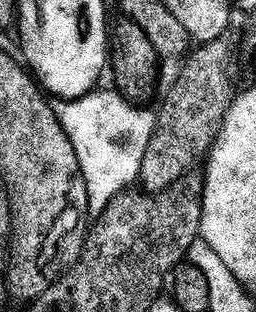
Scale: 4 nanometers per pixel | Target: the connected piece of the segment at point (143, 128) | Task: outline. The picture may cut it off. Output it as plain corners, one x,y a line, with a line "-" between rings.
114,89
90,91
81,99
56,99
51,104
78,156
83,184
88,187
89,217
95,223
116,196
139,182
146,156
158,133
158,117
150,108
133,104

